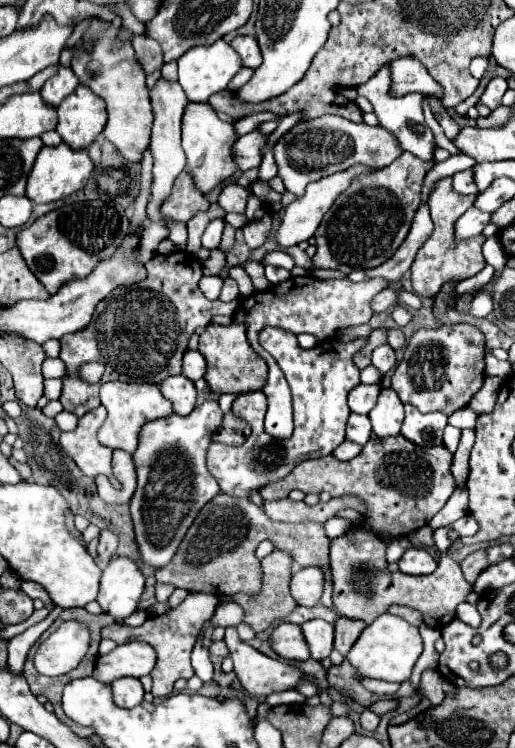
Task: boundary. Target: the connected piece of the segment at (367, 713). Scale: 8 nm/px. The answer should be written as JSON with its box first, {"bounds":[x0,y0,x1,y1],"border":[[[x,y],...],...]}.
{"bounds":[360,710,380,732],"border":[[[364,710],[364,712],[362,712],[362,716],[360,716],[360,726],[362,726],[364,730],[372,732],[372,730],[378,728],[378,724],[380,724],[380,716],[378,716],[378,714],[374,714],[372,710]]]}

